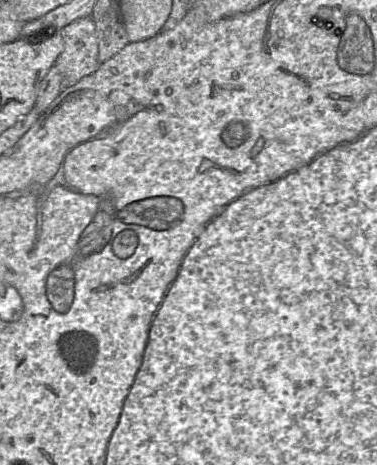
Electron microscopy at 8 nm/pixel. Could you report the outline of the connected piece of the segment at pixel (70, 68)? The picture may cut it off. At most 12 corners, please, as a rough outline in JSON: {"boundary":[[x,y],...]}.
{"boundary":[[79,18],[60,30],[54,66],[62,86],[100,65],[95,24]]}

